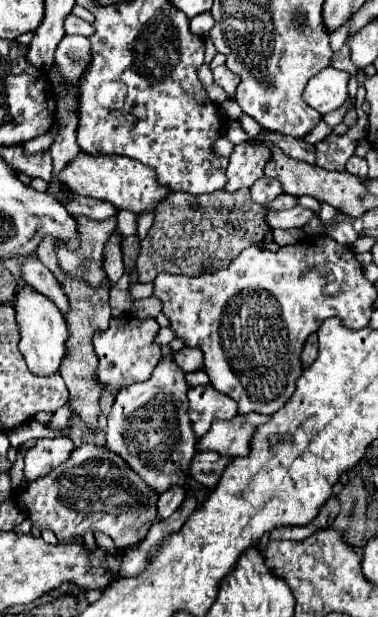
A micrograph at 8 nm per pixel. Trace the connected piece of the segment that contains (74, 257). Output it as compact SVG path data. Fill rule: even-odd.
M75 217L79 223L81 247L77 251L67 249L65 245L57 245L59 269L65 273L73 273L75 277L87 281L93 289L99 289L107 279L103 267L103 249L107 239L117 227L117 219L111 217L107 221L93 221L87 217Z

